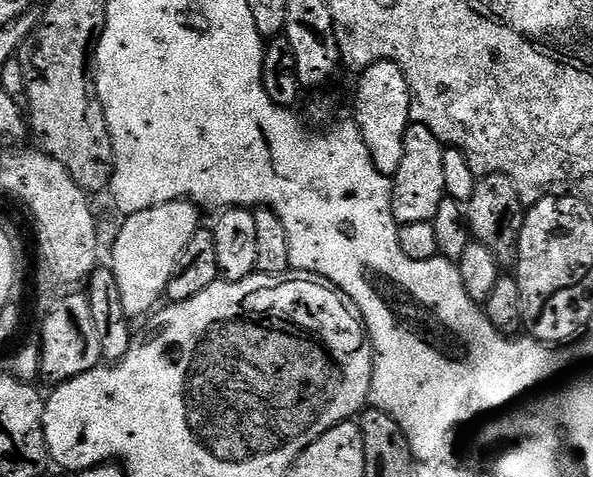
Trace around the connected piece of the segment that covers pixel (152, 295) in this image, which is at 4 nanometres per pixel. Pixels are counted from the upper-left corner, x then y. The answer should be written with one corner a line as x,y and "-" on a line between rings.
187,198
157,204
121,221
122,229
114,240
114,253
109,263
116,274
116,286
120,286
120,302
127,317
135,318
150,311
153,313
159,307
158,299
166,296
172,270
176,270
176,262
180,262
180,254
184,254
184,246
188,246
192,234
198,232
198,211
199,205

